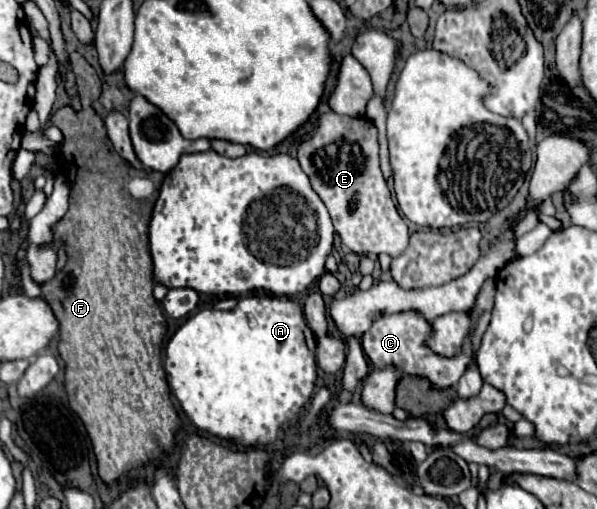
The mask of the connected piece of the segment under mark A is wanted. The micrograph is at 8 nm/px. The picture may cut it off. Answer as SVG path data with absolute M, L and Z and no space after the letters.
M247 296L247 298L241 298L237 302L237 306L233 310L227 310L227 312L219 312L219 310L201 310L193 316L189 316L185 320L185 324L181 324L177 328L177 332L169 338L167 346L165 346L165 362L163 362L163 368L165 368L165 374L167 374L167 382L169 382L169 388L173 390L173 394L177 396L183 412L187 414L187 418L199 428L199 430L205 430L213 436L219 436L219 438L225 438L225 440L235 440L235 442L241 442L245 446L251 446L251 444L271 444L277 436L277 430L291 418L297 416L297 412L307 404L307 400L311 398L313 394L313 388L315 388L315 380L317 380L317 362L315 362L315 340L311 340L307 334L313 334L311 328L307 326L305 322L305 316L301 312L301 306L289 298L269 298L269 296Z

